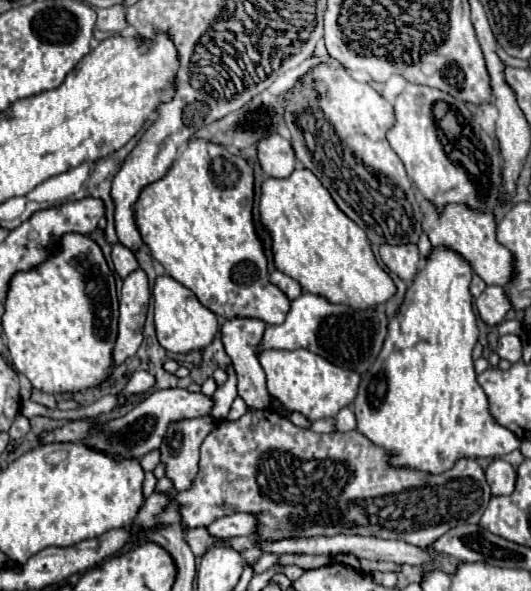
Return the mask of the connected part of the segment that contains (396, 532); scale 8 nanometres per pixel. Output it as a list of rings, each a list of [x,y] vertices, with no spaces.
[[[249,408],[247,414],[243,414],[237,422],[225,422],[225,420],[219,422],[217,428],[205,438],[205,442],[200,447],[199,472],[197,472],[191,488],[187,488],[185,492],[177,492],[175,500],[177,500],[179,508],[181,508],[181,518],[183,518],[185,528],[209,526],[217,518],[227,516],[227,514],[235,514],[235,512],[251,512],[259,520],[257,534],[261,536],[261,540],[265,540],[265,538],[269,538],[269,540],[303,538],[303,536],[319,536],[319,534],[321,536],[359,534],[359,536],[377,536],[377,538],[385,538],[385,540],[403,540],[407,544],[427,548],[427,546],[433,544],[433,540],[437,540],[439,536],[443,536],[449,528],[455,528],[457,524],[477,524],[481,520],[489,500],[491,500],[491,492],[489,492],[489,484],[485,480],[485,470],[473,458],[461,458],[461,460],[457,460],[457,464],[451,470],[441,472],[441,474],[429,474],[429,472],[405,468],[405,466],[397,468],[397,466],[391,464],[391,456],[383,448],[377,448],[377,444],[373,444],[369,438],[365,438],[359,430],[333,432],[333,434],[317,434],[313,430],[297,428],[289,418],[277,414],[271,408],[267,408],[267,410]]]

